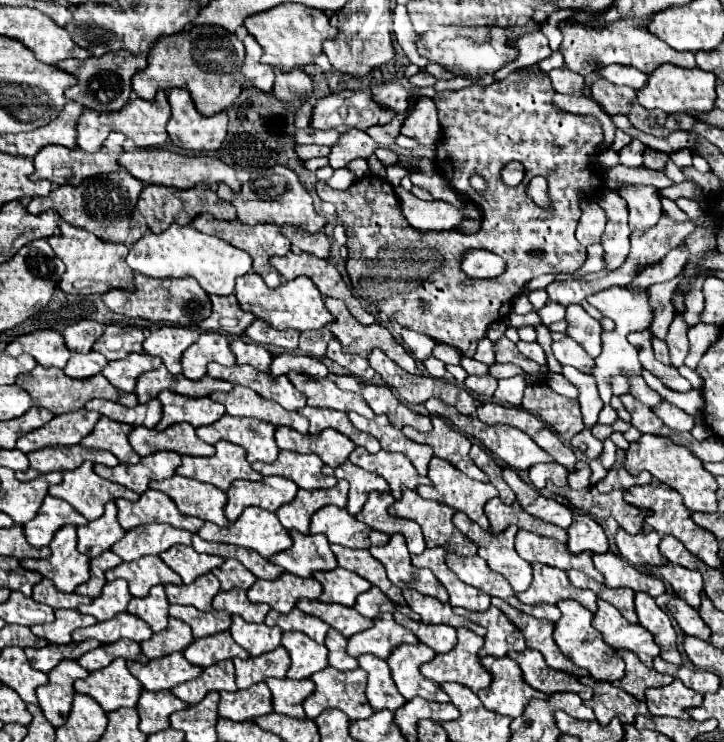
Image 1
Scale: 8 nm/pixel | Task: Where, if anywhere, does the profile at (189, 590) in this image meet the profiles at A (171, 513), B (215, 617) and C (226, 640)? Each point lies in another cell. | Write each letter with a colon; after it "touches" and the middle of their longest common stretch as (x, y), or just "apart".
A: apart
B: touches (192, 606)
C: apart

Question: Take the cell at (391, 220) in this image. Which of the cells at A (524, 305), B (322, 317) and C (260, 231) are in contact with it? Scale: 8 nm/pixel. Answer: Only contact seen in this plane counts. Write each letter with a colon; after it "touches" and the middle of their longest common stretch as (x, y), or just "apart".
A: touches (514, 299)
B: apart
C: apart

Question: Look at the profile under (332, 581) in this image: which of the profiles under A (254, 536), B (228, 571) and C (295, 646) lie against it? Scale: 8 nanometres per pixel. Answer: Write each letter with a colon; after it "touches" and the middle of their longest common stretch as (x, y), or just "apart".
A: apart
B: apart
C: apart

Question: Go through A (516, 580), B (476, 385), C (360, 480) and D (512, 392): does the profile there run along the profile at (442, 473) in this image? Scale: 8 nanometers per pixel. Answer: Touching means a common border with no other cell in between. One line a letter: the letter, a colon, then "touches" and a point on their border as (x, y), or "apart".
A: touches (472, 519)
B: apart
C: apart
D: apart

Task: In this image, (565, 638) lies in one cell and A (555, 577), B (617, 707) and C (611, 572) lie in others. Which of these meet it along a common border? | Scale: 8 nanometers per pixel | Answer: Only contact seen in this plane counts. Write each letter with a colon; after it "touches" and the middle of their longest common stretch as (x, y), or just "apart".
A: touches (576, 601)
B: touches (600, 680)
C: apart

